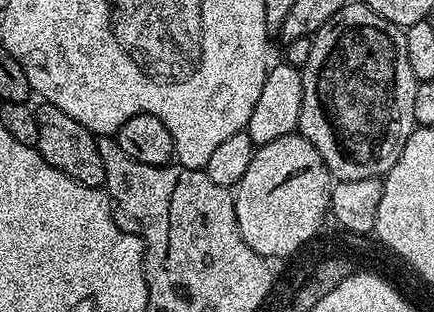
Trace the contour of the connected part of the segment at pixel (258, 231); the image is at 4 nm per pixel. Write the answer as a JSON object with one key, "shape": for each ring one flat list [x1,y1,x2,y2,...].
{"shape":[[300,132,283,135,272,143,254,148,251,164,235,187,235,215,239,231,261,257,289,257,321,229,329,213,331,174,324,159]]}

